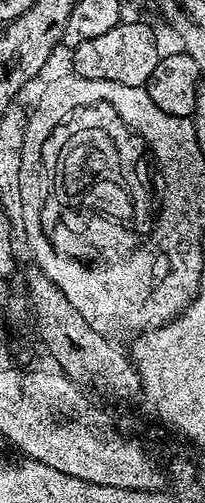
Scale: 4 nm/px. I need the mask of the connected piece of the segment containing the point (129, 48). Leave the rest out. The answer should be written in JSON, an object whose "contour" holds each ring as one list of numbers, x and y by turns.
{"contour":[[123,22,112,26,112,30,107,30,103,36,91,38,88,42,80,42,80,46,72,50,72,56,72,72,75,76,120,82,124,86,141,88,148,82,152,70,156,70,160,51,158,52,158,40,148,25]]}

